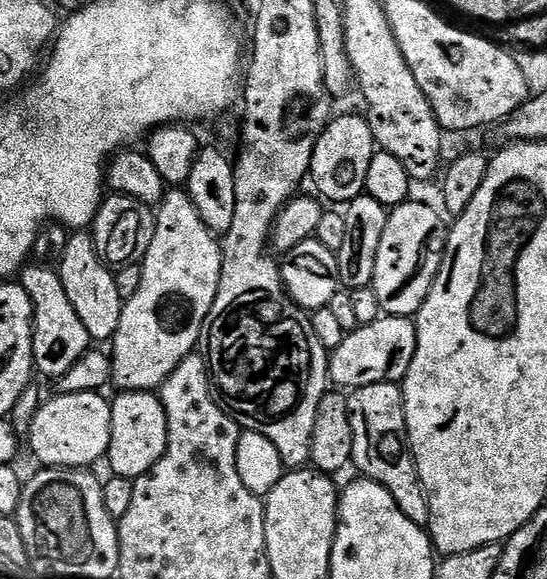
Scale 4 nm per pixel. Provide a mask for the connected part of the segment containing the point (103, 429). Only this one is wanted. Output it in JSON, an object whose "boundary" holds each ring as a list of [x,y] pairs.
{"boundary":[[[95,391],[74,392],[69,395],[53,394],[52,399],[45,398],[40,407],[34,413],[26,430],[28,436],[28,447],[32,455],[37,459],[38,464],[45,468],[80,469],[88,467],[105,458],[108,446],[108,408],[109,404],[104,403],[103,394]]]}

